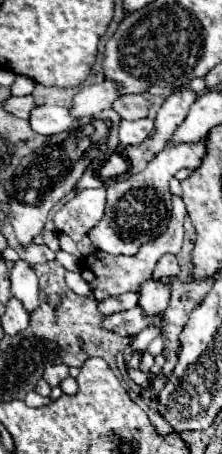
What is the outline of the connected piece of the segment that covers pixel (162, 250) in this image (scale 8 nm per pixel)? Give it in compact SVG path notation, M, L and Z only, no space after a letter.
M172 194L172 218L170 218L170 226L166 228L166 232L162 236L158 236L154 242L148 242L140 248L140 252L136 256L112 256L106 252L94 252L90 256L84 258L84 266L82 266L82 278L92 286L92 292L96 296L96 300L106 300L112 296L120 296L124 292L138 292L140 286L152 278L152 272L160 260L162 254L178 254L182 248L182 238L184 238L184 218L186 218L186 208L180 196Z

